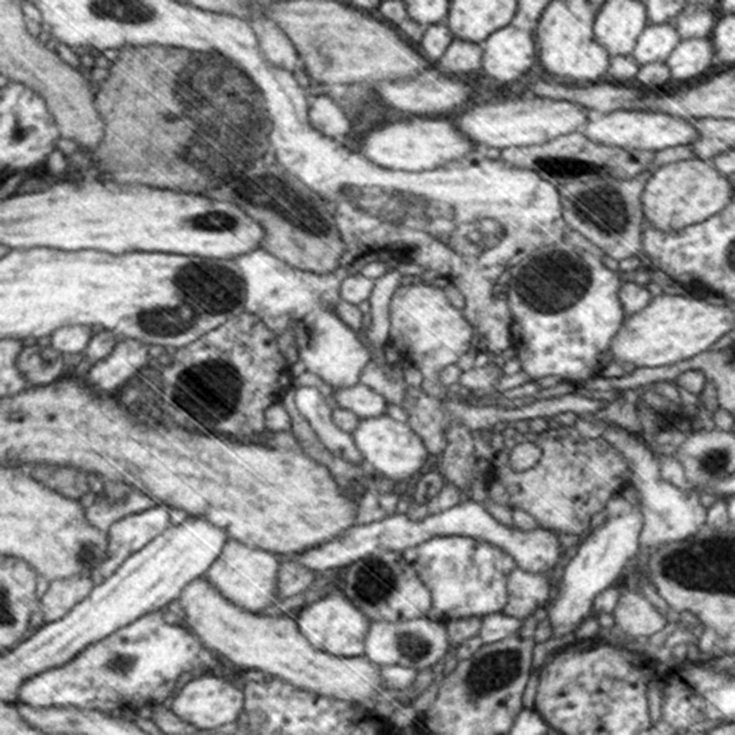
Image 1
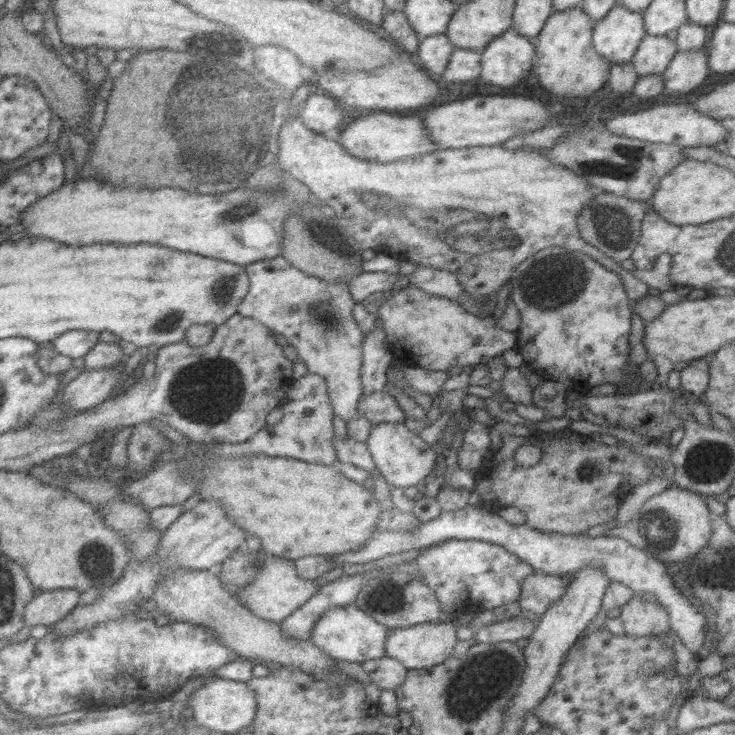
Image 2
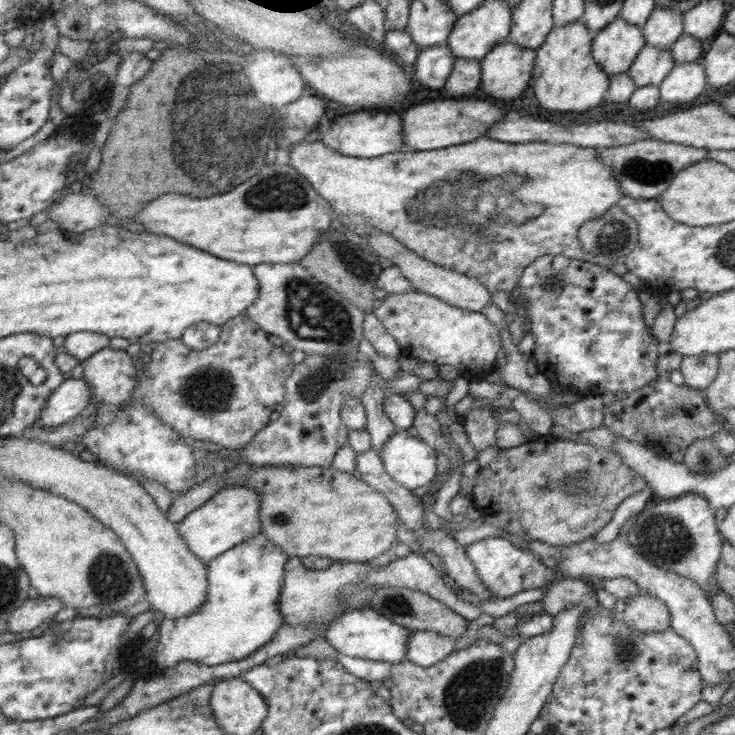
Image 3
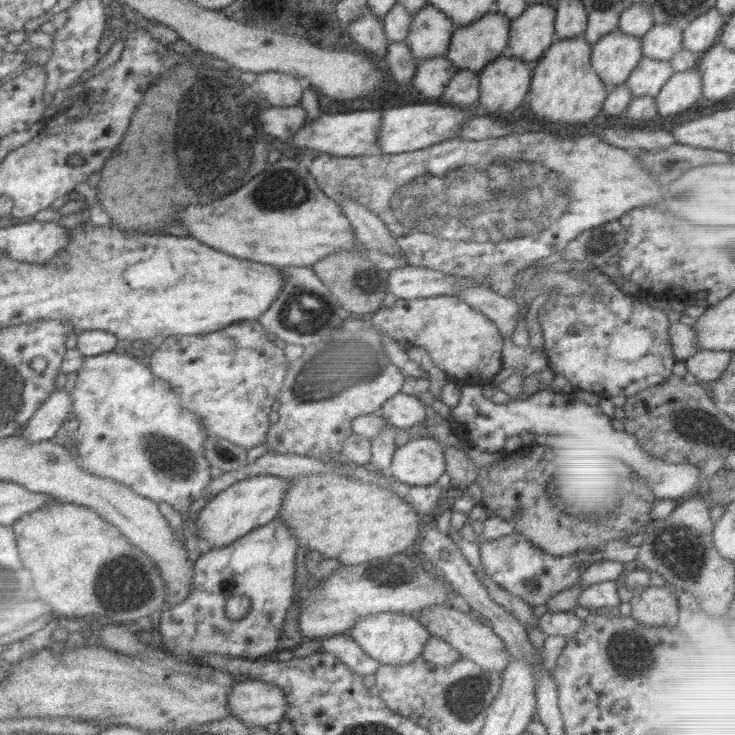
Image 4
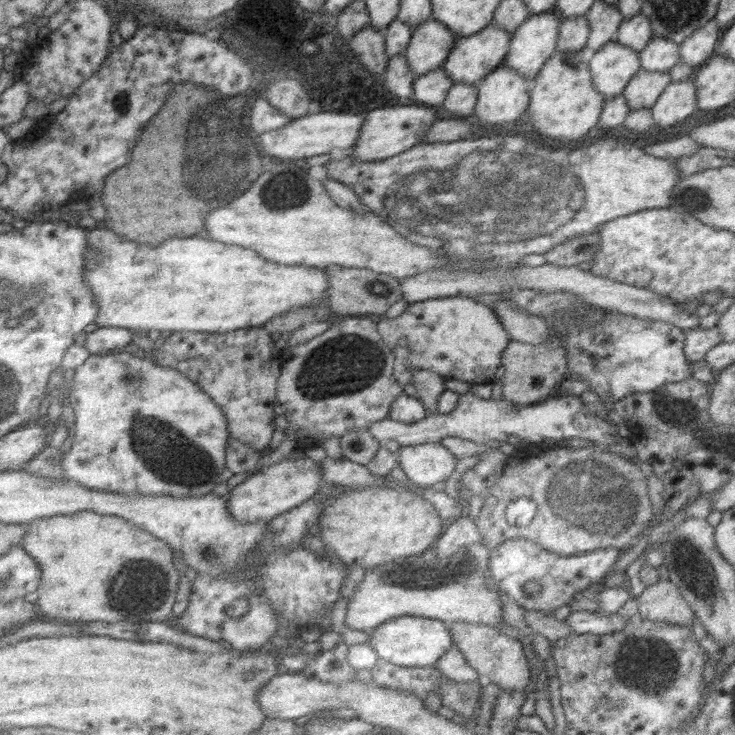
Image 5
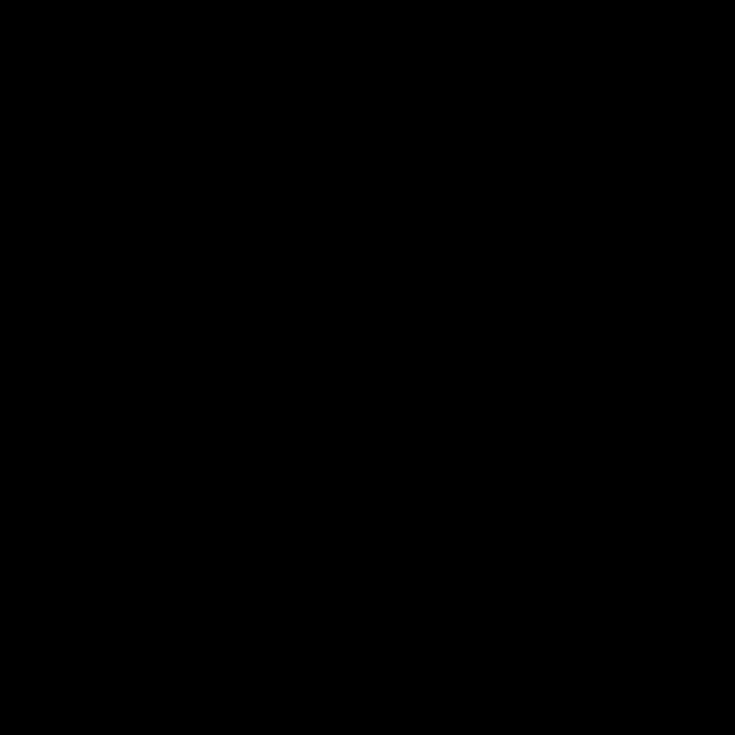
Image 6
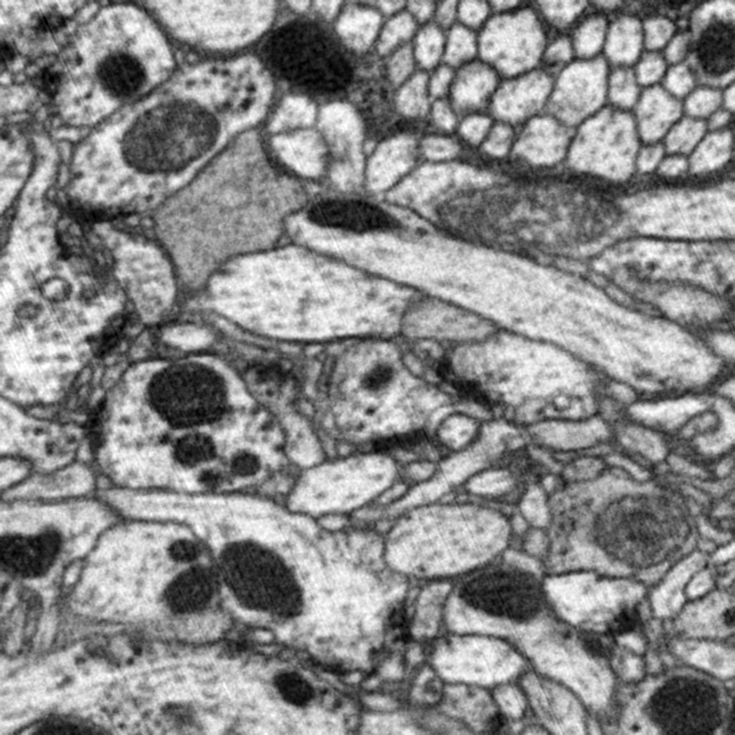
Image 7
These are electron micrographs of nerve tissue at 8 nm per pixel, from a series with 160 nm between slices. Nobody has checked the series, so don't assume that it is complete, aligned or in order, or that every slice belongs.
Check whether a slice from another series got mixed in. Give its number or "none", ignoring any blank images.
none

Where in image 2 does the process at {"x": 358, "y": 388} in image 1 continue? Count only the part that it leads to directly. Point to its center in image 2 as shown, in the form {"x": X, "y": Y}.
{"x": 379, "y": 408}

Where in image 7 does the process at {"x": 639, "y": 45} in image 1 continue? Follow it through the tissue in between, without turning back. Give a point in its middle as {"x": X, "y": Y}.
{"x": 681, "y": 138}

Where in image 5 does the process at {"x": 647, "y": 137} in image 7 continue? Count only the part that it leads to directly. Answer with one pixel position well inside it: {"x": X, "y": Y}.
{"x": 611, "y": 67}

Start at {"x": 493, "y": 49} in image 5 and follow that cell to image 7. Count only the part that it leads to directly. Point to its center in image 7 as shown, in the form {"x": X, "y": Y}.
{"x": 514, "y": 100}

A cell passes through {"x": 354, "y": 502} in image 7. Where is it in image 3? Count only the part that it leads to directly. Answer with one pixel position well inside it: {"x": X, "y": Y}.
{"x": 232, "y": 516}

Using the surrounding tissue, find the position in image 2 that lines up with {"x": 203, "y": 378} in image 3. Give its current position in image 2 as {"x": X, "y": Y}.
{"x": 203, "y": 378}

